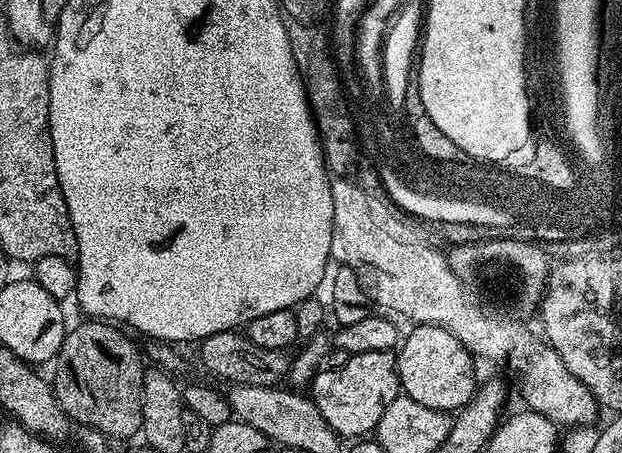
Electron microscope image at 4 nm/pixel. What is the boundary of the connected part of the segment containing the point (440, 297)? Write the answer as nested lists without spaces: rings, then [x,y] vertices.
[[[336,178],[332,180],[332,205],[334,206],[334,218],[332,219],[332,254],[331,259],[337,265],[354,270],[358,282],[364,287],[369,301],[373,305],[381,304],[392,312],[412,320],[413,325],[433,324],[439,328],[445,328],[473,357],[484,360],[508,360],[508,368],[516,375],[520,383],[520,392],[529,409],[542,414],[557,426],[592,426],[597,422],[596,411],[598,405],[594,394],[586,388],[570,370],[566,370],[566,362],[558,358],[551,346],[542,342],[539,335],[536,336],[527,328],[527,323],[513,318],[508,314],[501,314],[487,307],[479,308],[472,301],[473,293],[458,279],[454,270],[448,265],[447,255],[439,247],[431,248],[410,225],[395,216],[393,205],[387,199],[379,200],[371,196],[364,188],[359,188],[352,178]]]

